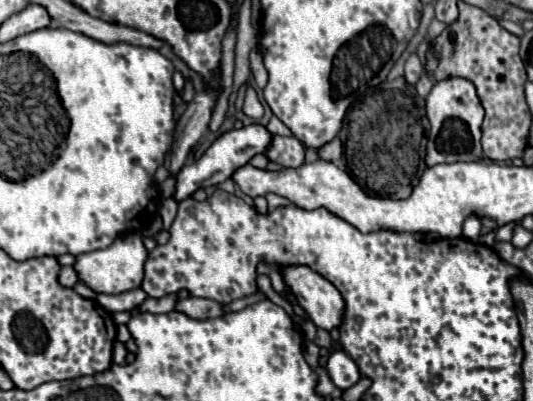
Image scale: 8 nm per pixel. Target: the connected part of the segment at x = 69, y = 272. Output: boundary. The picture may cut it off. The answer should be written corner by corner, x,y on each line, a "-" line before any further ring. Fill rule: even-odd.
71,265
71,267
63,267
61,273
59,273
59,281
61,281
61,285
65,285
65,287
73,287
73,285
79,281
75,267
73,267
73,265

